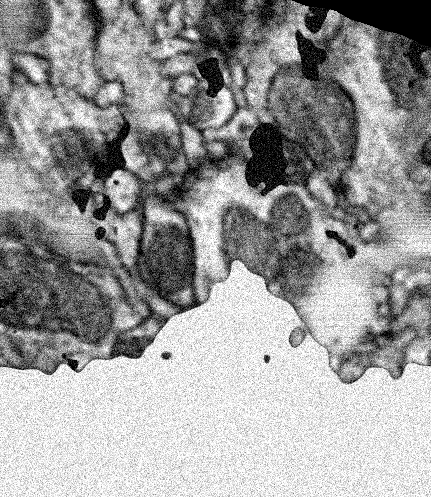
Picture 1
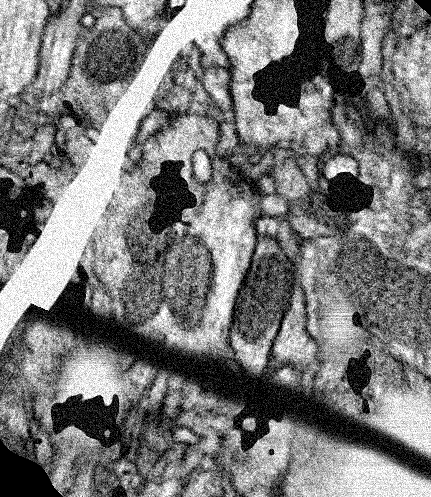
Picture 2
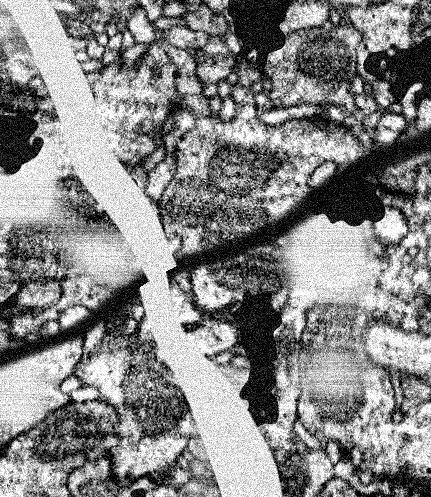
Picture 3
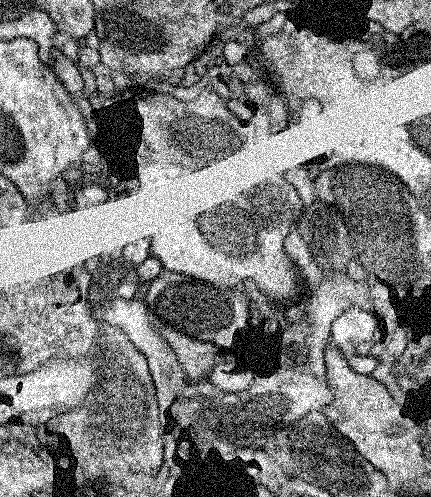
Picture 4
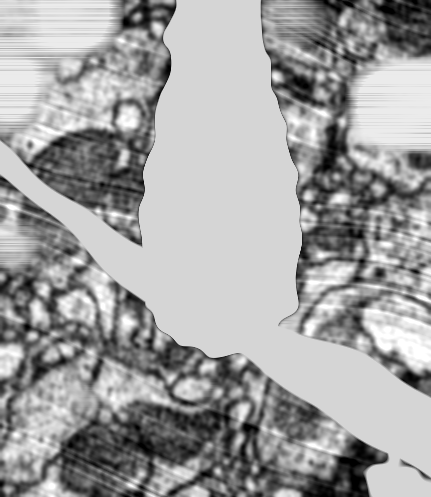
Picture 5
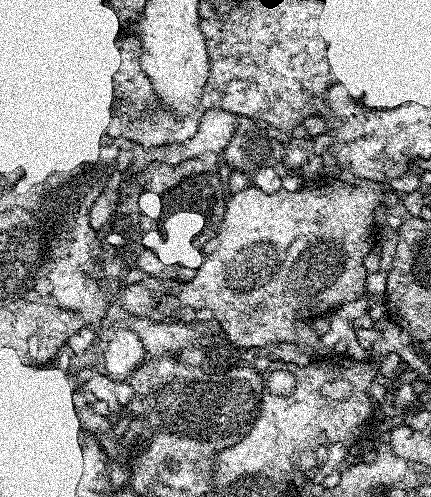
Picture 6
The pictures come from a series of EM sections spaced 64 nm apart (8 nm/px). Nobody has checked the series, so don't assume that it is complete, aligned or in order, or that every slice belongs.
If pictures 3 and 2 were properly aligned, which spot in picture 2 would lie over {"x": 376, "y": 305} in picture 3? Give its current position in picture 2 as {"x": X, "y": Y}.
{"x": 382, "y": 224}

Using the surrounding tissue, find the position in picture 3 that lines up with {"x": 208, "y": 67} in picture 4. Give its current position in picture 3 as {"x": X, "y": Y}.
{"x": 246, "y": 87}

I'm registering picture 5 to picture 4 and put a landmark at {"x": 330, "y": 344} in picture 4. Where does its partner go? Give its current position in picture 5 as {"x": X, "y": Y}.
{"x": 98, "y": 333}

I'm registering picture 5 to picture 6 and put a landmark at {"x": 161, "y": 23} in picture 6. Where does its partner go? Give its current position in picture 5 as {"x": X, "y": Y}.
{"x": 425, "y": 351}

